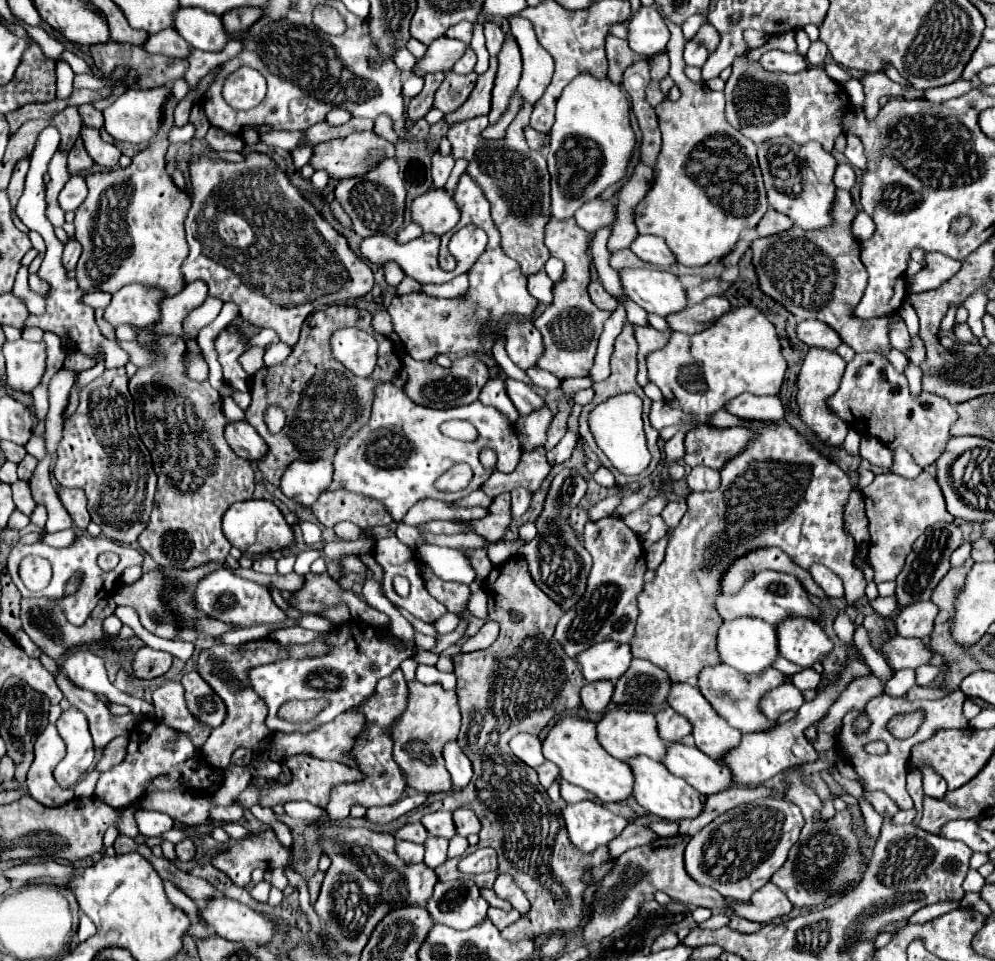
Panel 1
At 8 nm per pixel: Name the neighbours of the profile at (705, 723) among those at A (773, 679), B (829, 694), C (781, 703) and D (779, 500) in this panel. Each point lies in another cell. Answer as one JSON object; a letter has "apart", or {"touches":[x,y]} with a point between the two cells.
{"A":{"touches":[716,711]},"B":{"touches":[731,748]},"C":"apart","D":{"touches":[685,683]}}

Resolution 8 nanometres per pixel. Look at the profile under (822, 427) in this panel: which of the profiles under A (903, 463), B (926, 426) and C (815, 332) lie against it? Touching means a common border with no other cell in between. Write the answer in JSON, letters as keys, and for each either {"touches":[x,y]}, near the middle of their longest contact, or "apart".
{"A":"apart","B":{"touches":[834,393]},"C":{"touches":[822,348]}}

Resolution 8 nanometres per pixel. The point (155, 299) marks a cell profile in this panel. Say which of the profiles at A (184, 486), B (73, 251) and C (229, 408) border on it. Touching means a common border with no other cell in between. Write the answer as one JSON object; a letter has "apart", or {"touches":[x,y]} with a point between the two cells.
{"A":{"touches":[141,326]},"B":"apart","C":"apart"}

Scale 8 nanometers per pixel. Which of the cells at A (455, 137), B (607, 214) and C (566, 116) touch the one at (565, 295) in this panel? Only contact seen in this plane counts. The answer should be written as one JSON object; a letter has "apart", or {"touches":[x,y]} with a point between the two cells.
{"A":{"touches":[544,235]},"B":{"touches":[580,226]},"C":{"touches":[562,219]}}

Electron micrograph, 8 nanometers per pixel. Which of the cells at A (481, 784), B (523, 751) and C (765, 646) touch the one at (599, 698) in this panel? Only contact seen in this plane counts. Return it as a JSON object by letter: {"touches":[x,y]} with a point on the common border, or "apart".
{"A":{"touches":[579,695]},"B":"apart","C":"apart"}

